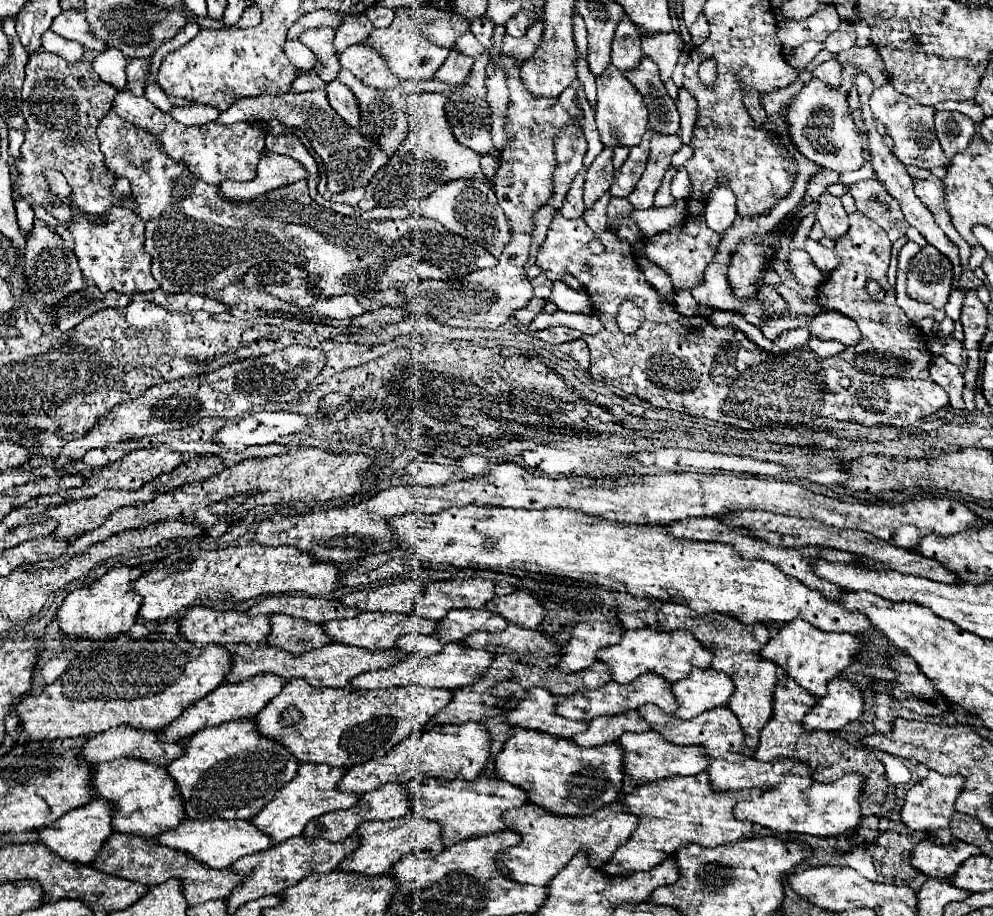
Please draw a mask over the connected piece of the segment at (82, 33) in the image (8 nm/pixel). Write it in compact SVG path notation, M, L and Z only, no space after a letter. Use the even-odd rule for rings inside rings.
M68 9L68 11L62 11L54 21L52 21L52 27L50 27L54 33L66 37L66 39L72 39L76 43L82 43L86 49L98 49L98 51L104 51L104 41L96 39L88 27L88 21L84 17L84 11L80 9Z

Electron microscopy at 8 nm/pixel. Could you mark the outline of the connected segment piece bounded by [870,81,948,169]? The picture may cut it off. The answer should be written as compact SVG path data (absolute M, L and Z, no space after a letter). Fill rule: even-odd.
M886 81L882 87L876 87L870 95L870 109L874 113L874 119L886 127L889 136L894 143L894 154L900 157L906 165L918 165L927 169L944 167L948 165L948 159L944 157L944 151L940 149L940 143L936 141L934 131L934 107L920 105L914 97L908 97L904 93L898 93L890 81ZM920 135L920 137L918 137ZM900 147L900 149L898 149ZM900 151L900 153L898 153Z

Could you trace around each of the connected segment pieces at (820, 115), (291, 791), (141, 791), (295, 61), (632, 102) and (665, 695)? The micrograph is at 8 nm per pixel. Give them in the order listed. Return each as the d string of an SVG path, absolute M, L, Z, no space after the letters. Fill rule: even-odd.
M842 65L842 83L838 87L828 87L824 81L820 81L816 77L812 79L810 71L802 71L800 81L804 81L806 85L792 99L792 105L788 111L790 137L796 143L798 151L806 159L810 159L826 169L836 169L836 171L860 169L864 163L862 141L854 127L850 107L848 107L848 89L854 83L854 73L856 73L854 65L846 65L846 67Z
M304 763L298 769L298 775L288 785L278 789L274 799L252 821L272 837L274 845L282 843L294 835L300 835L304 831L306 823L312 821L314 817L320 817L324 813L338 811L338 809L350 809L352 805L356 805L356 801L360 799L358 795L340 793L340 789L338 789L338 783L344 775L346 775L346 767Z
M122 757L104 765L94 765L94 789L98 797L116 803L112 829L118 833L158 837L160 833L180 825L180 821L186 817L184 799L168 769L152 765L144 759Z
M299 39L286 40L284 52L288 59L290 59L290 63L292 63L296 69L300 69L300 71L310 71L310 69L314 67L314 61L316 61L314 53L301 43Z
M608 65L608 69L596 77L598 85L598 103L596 103L596 125L600 131L600 139L606 147L634 147L642 141L642 135L648 127L648 109L644 109L644 99L640 97L638 89L624 77L624 73Z
M650 671L642 673L632 683L626 683L626 685L616 683L616 681L608 681L608 685L604 685L596 691L572 693L572 695L564 697L562 703L556 707L556 713L560 713L562 717L568 717L568 719L574 719L574 721L592 721L594 717L626 713L626 711L638 709L640 705L646 705L646 703L656 703L662 711L674 713L678 709L678 701L672 693L672 683L668 683L662 675L656 675L656 673L650 673Z

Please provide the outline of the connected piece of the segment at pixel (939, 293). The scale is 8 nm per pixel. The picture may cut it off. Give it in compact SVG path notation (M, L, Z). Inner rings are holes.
M940 257L938 263L914 263L908 267L908 295L916 301L932 303L936 309L944 309L952 291L954 267L948 257Z

